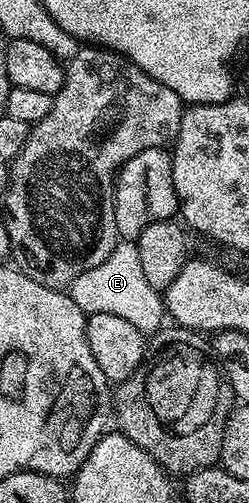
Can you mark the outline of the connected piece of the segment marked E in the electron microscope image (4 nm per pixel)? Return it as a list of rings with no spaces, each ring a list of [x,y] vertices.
[[[119,242],[110,257],[72,281],[69,296],[85,315],[112,314],[128,319],[145,335],[157,332],[165,320],[166,311],[161,292],[146,280],[135,242]]]

